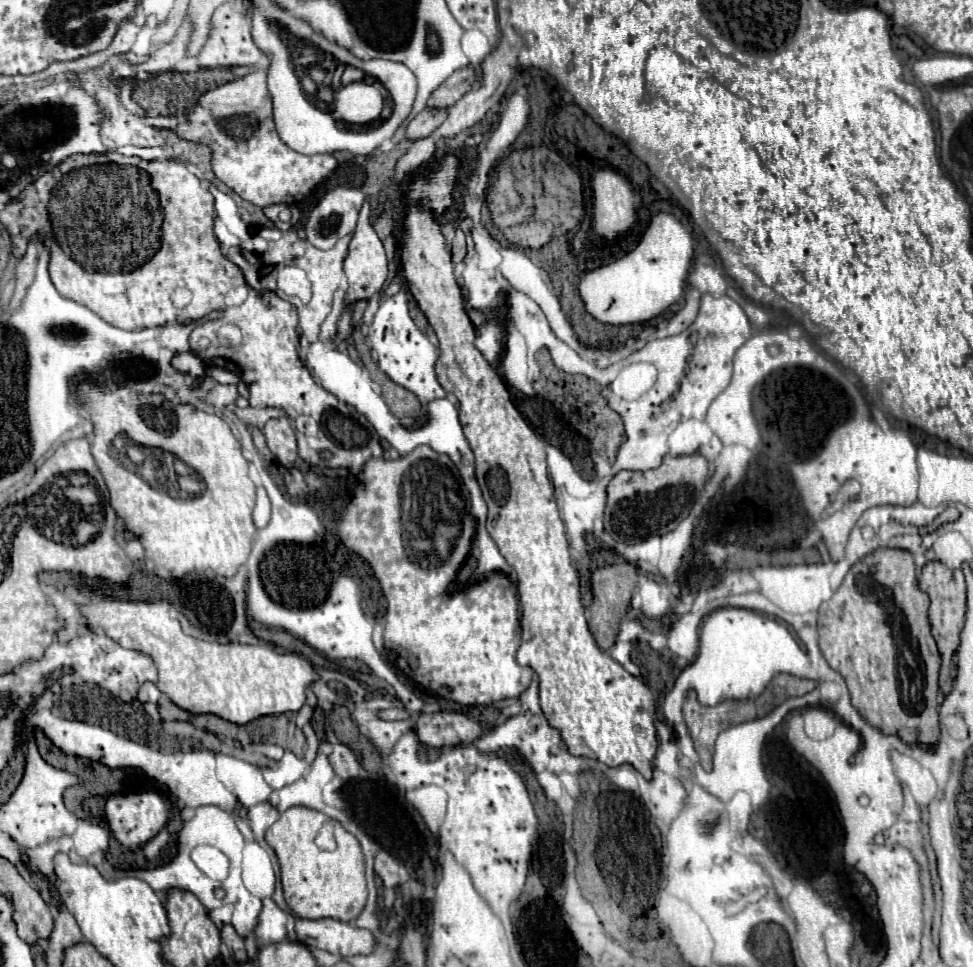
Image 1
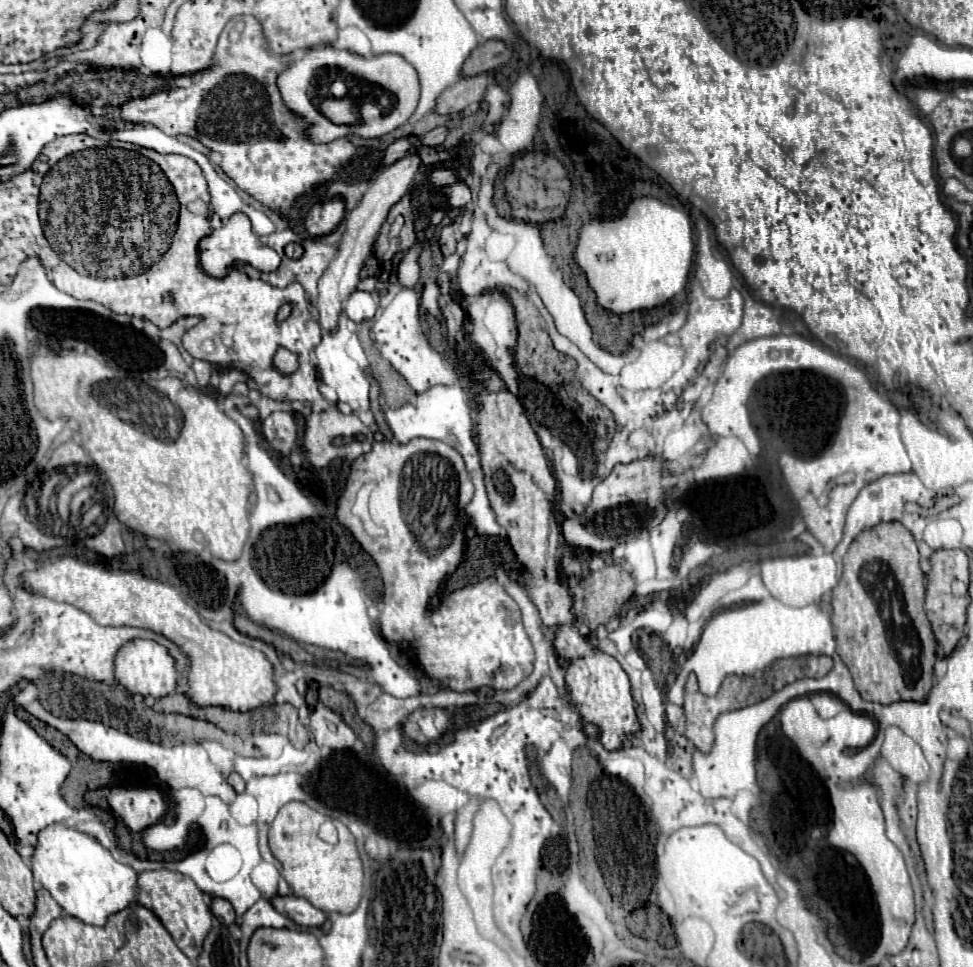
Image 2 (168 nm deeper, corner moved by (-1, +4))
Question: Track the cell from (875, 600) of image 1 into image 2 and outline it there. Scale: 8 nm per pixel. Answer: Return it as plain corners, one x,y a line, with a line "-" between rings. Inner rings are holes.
879,522
869,530
863,530
849,546
847,554
843,556
843,576
839,584
833,588
833,626
837,632
837,652
851,670
857,690
861,696
869,702
879,702
879,704
891,704
897,700
925,700
929,694
929,688
933,686
933,664
935,664
935,636
931,630
931,624
925,616
925,574
919,568
919,552
917,552
917,542
913,534
901,524
901,522

